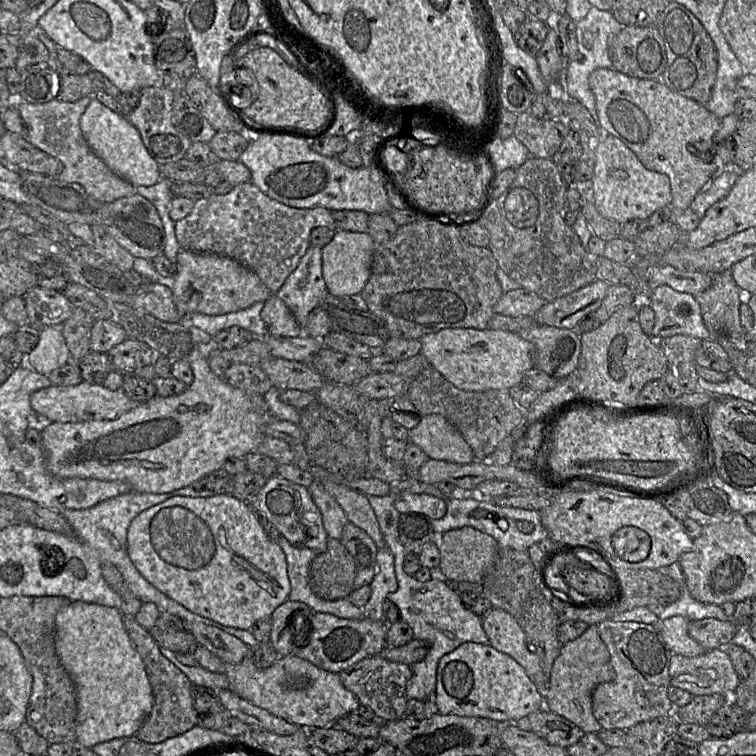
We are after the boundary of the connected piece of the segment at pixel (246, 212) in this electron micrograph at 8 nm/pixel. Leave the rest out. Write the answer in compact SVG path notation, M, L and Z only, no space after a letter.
M249 181L235 185L225 195L213 194L209 198L196 200L192 211L175 222L175 235L180 249L232 258L253 271L271 293L276 293L310 247L311 231L320 226L335 229L332 212L328 209L287 206L270 198Z

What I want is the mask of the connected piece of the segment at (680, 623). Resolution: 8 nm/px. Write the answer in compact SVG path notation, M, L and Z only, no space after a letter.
M673 616L658 622L661 636L672 654L695 657L705 652L705 649L690 637L689 623L690 620L683 616Z

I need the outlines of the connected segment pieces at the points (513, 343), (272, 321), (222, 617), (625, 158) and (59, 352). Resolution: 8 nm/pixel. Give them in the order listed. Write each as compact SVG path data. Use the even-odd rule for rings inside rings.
M445 328L422 336L420 353L429 365L464 391L509 390L534 367L535 347L518 333L475 328Z
M276 294L264 302L261 318L272 336L295 338L302 335L302 328L292 312Z
M220 494L211 497L175 496L141 512L132 520L129 526L127 533L127 552L138 571L159 591L163 592L191 612L214 620L225 626L250 629L257 620L266 616L271 616L278 606L287 601L291 590L287 574L285 553L276 542L267 536L252 507L231 494Z
M604 132L603 137L594 143L595 166L590 180L594 203L601 215L623 224L633 219L647 219L660 208L670 207L670 179L666 174L647 169L636 154L619 138Z
M46 326L40 329L39 341L26 356L25 365L32 370L48 375L53 370L70 362L61 326Z

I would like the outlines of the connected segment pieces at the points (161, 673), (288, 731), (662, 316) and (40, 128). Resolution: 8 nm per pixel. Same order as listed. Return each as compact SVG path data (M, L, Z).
M122 614L122 621L134 648L144 663L154 696L152 710L135 735L144 742L158 743L180 735L197 725L199 715L193 705L192 683L188 677L161 653L160 646L150 631L139 625L135 616Z
M230 689L219 690L218 697L230 716L241 720L250 728L262 728L284 736L292 735L299 728L304 728L255 706Z
M661 285L653 288L648 304L655 314L650 336L652 339L674 335L688 335L701 340L714 339L714 334L703 322L700 305L694 295Z
M85 96L75 102L61 102L56 98L41 104L17 102L16 107L25 125L26 140L62 163L63 169L55 177L78 183L89 195L103 203L110 203L135 194L136 187L113 173L91 150L82 134L80 118L92 97Z

